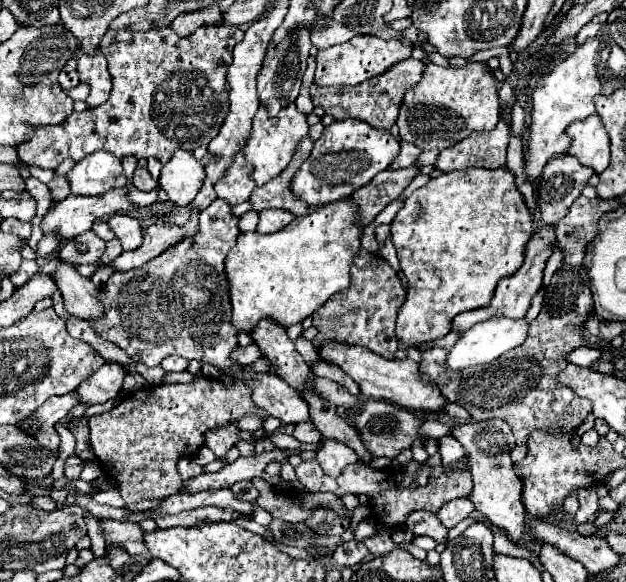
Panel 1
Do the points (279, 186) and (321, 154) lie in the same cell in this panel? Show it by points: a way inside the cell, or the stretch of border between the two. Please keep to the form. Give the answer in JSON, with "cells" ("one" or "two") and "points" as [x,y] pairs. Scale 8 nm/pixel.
{"cells":"two","points":[[311,208],[306,202],[298,201],[293,196],[290,189],[290,181],[295,172],[299,171],[303,162],[310,156],[314,141]]}

